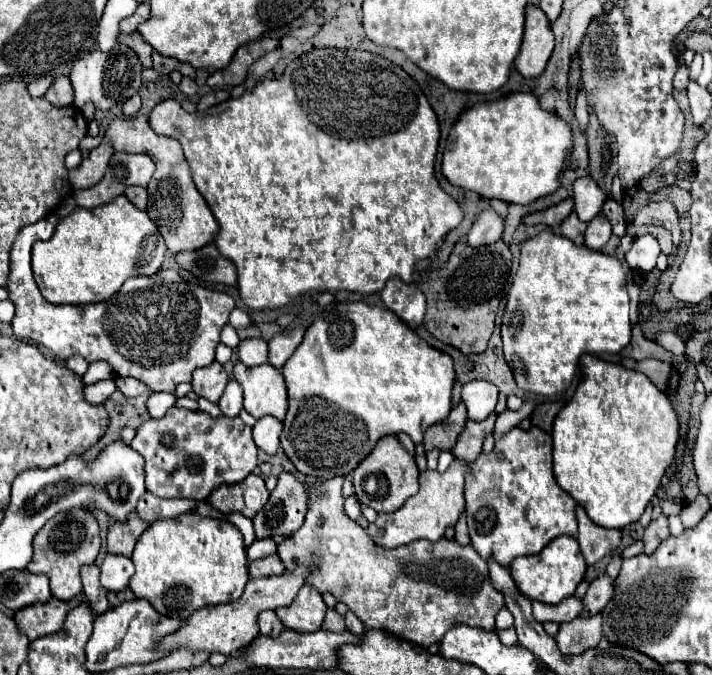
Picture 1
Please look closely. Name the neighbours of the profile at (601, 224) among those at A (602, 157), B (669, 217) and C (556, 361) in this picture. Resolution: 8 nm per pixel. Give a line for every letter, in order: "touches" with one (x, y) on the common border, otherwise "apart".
A: apart
B: apart
C: touches (592, 248)

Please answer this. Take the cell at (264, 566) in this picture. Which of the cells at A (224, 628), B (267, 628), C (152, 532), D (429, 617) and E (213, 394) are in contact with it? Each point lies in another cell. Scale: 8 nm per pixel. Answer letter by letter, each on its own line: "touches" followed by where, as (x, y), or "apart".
A: touches (268, 576)
B: apart
C: touches (248, 571)
D: touches (281, 560)
E: apart

